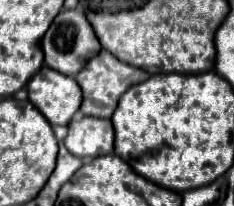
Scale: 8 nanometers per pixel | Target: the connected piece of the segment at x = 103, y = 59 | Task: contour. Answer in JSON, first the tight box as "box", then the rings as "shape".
{"box":[76,50,150,118],"shape":[[[100,50],[92,60],[88,60],[88,64],[84,66],[84,70],[76,76],[76,82],[80,84],[82,92],[84,92],[84,100],[82,100],[82,108],[80,112],[84,116],[96,116],[96,118],[110,118],[118,106],[120,96],[134,84],[148,80],[150,74],[130,66],[126,62],[120,62],[114,54],[110,54],[108,50]]]}

